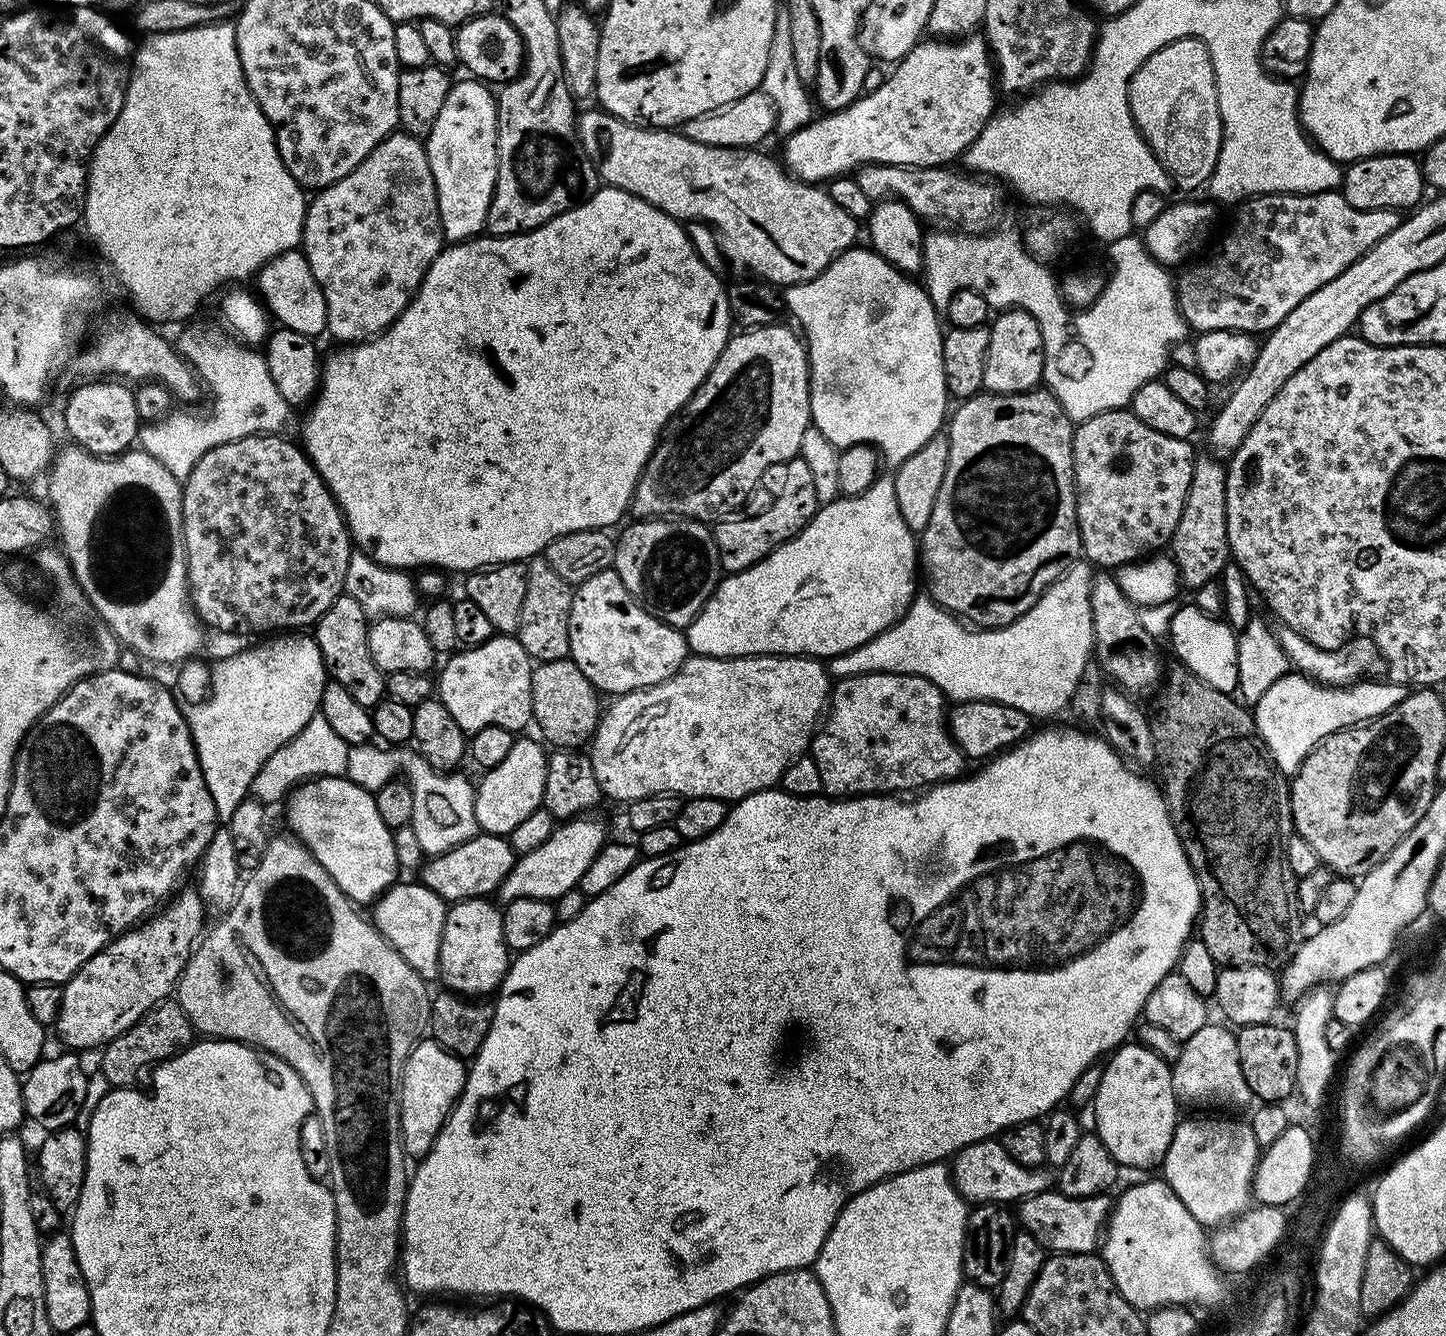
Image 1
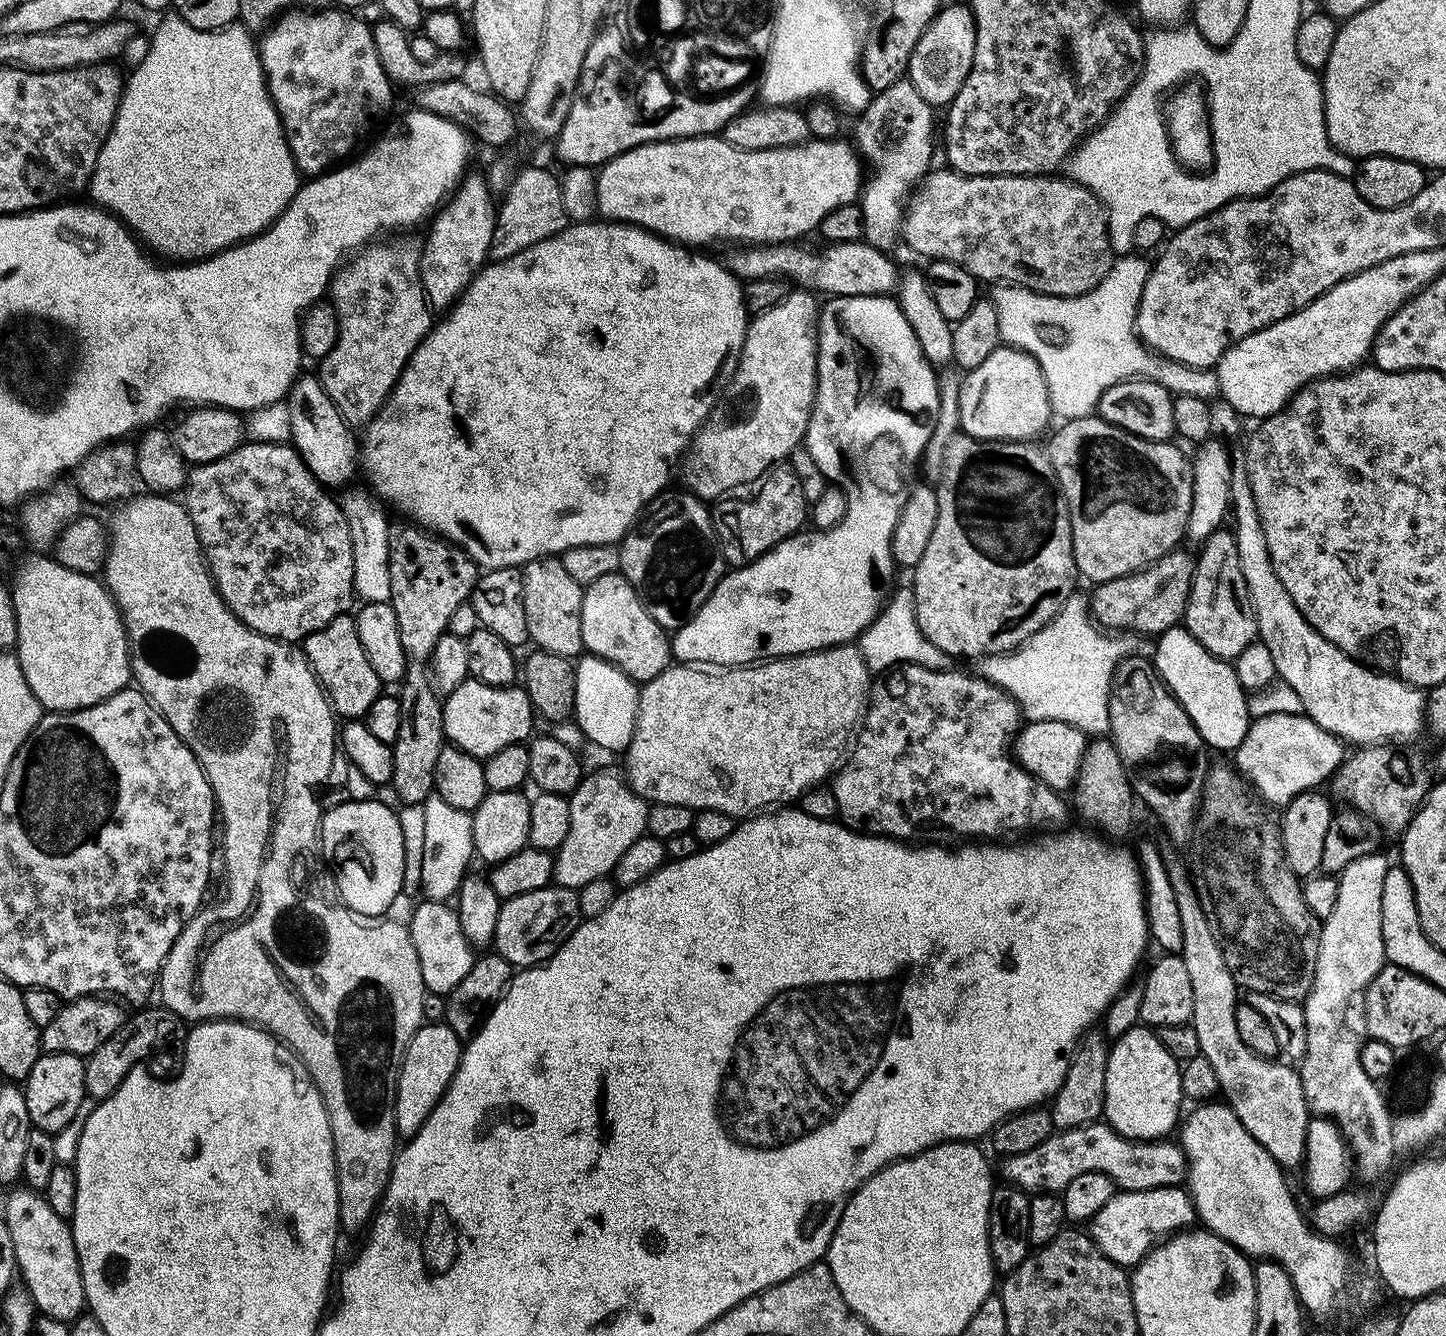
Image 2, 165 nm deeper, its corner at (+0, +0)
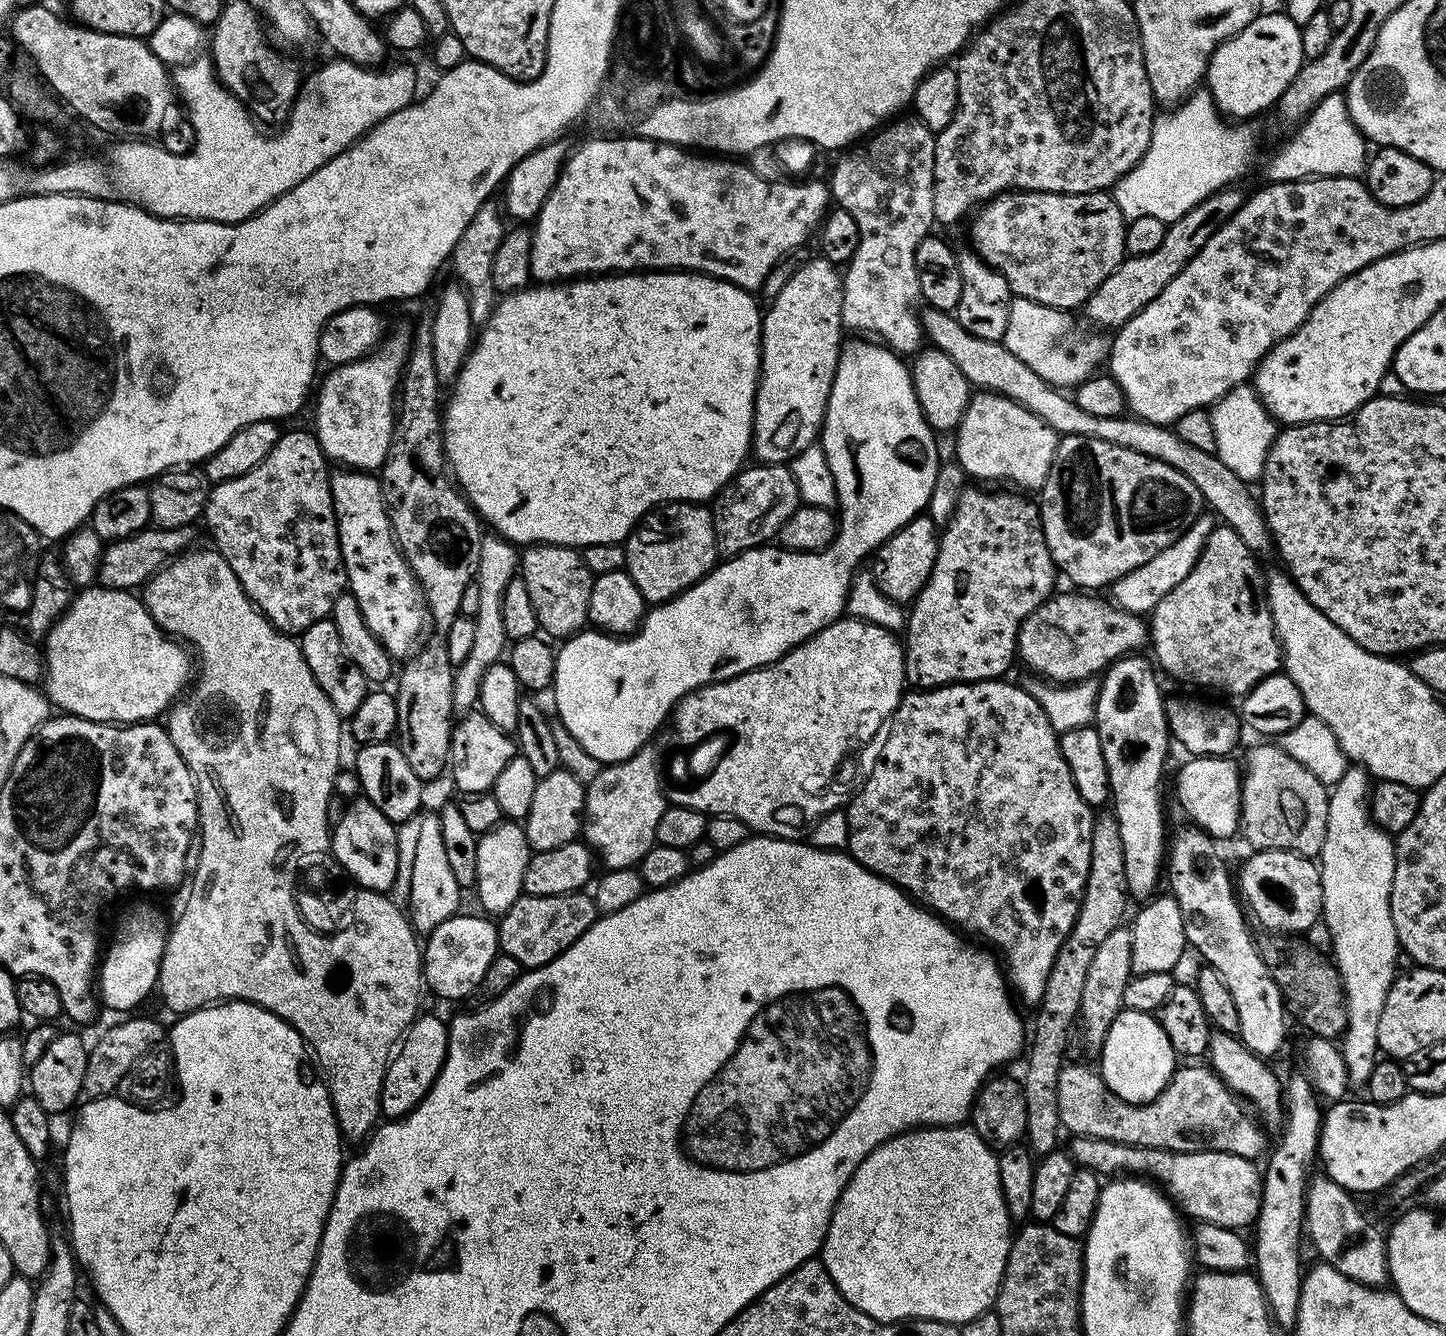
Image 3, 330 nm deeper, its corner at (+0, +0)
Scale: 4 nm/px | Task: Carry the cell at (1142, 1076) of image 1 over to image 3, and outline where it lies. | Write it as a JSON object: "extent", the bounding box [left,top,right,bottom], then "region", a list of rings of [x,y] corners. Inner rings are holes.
{"extent":[1098,1008,1178,1104],"region":[[[1124,1008],[1110,1026],[1106,1042],[1098,1053],[1098,1071],[1106,1086],[1131,1104],[1149,1104],[1170,1082],[1178,1067],[1178,1057],[1166,1030],[1162,1030],[1159,1019],[1151,1012],[1139,1012]]]}

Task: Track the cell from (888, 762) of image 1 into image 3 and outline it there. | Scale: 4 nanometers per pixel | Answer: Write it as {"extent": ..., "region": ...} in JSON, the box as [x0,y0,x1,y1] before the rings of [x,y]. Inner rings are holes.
{"extent":[846,678,1094,1006],"region":[[[997,678],[979,680],[973,684],[944,684],[940,688],[905,691],[900,697],[896,711],[887,721],[886,731],[883,733],[884,745],[880,748],[880,761],[873,766],[872,773],[865,778],[864,785],[856,792],[856,797],[846,804],[850,822],[850,838],[846,852],[866,870],[904,889],[913,901],[919,902],[928,911],[936,913],[940,919],[948,921],[957,929],[965,933],[973,932],[976,936],[989,936],[1004,951],[1003,959],[1006,961],[1015,995],[1019,999],[1021,996],[1026,1003],[1032,1004],[1031,1006],[1036,1006],[1044,997],[1054,958],[1062,942],[1066,942],[1066,934],[1070,934],[1078,918],[1080,899],[1084,897],[1084,887],[1090,870],[1090,838],[1094,808],[1082,798],[1082,794],[1078,794],[1074,774],[1062,754],[1058,733],[1053,728],[1046,710],[1042,710],[1031,691],[1024,689],[1023,692],[1006,681],[1007,679]]]}

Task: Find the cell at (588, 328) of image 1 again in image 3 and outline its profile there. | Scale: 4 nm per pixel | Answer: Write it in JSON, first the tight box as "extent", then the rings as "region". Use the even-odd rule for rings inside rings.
{"extent":[442,270,762,550],"region":[[[637,270],[634,272],[617,272],[615,274],[597,274],[591,278],[573,278],[567,282],[540,282],[535,286],[520,288],[517,292],[501,295],[490,318],[475,333],[474,343],[464,364],[454,377],[451,385],[452,393],[447,393],[446,403],[442,408],[442,431],[444,433],[444,459],[459,489],[468,497],[469,504],[476,509],[477,516],[485,525],[488,524],[495,535],[508,540],[517,546],[529,544],[565,544],[568,548],[582,550],[594,542],[610,542],[619,544],[627,540],[633,528],[652,511],[662,504],[671,504],[677,500],[689,502],[708,502],[717,492],[732,481],[732,477],[745,467],[744,459],[750,456],[752,446],[752,419],[754,418],[754,402],[756,387],[760,381],[760,326],[762,308],[756,305],[757,297],[747,288],[739,288],[716,276],[706,276],[703,272],[687,270]]]}

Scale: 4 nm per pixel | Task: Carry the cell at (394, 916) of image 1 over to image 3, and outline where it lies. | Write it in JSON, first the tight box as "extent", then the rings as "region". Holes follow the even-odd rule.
{"extent":[422,914,500,1000],"region":[[[457,914],[446,918],[446,922],[438,922],[432,932],[427,933],[422,944],[422,980],[428,984],[444,1000],[460,1000],[472,991],[479,989],[486,978],[486,970],[490,970],[490,962],[498,955],[500,947],[500,934],[495,923],[492,924],[487,915],[463,916]]]}

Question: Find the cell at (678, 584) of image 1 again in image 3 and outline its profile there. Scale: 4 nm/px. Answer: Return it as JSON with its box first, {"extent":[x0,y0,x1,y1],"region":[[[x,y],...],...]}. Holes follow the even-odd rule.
{"extent":[623,500,718,605],"region":[[[677,500],[652,509],[623,541],[628,576],[649,605],[663,604],[707,576],[718,563],[711,507]]]}

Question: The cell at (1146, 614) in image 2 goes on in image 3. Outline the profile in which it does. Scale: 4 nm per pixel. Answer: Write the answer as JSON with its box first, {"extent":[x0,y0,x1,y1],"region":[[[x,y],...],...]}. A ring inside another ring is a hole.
{"extent":[1016,590,1150,685],"region":[[[1068,590],[1072,592],[1064,592],[1059,596],[1059,594],[1053,595],[1051,598],[1044,601],[1043,604],[1039,604],[1035,610],[1033,610],[1028,617],[1020,623],[1020,633],[1016,636],[1016,650],[1018,653],[1019,663],[1024,663],[1026,667],[1032,672],[1037,672],[1037,677],[1043,678],[1048,682],[1055,682],[1057,685],[1062,684],[1075,684],[1081,680],[1093,679],[1097,674],[1103,673],[1107,669],[1108,665],[1114,660],[1121,660],[1124,656],[1131,656],[1133,654],[1139,653],[1141,651],[1140,647],[1147,645],[1150,640],[1150,628],[1146,623],[1145,617],[1143,615],[1127,612],[1124,608],[1116,607],[1115,603],[1107,602],[1108,604],[1103,604],[1099,600],[1099,595],[1096,594],[1081,594],[1076,590]]]}

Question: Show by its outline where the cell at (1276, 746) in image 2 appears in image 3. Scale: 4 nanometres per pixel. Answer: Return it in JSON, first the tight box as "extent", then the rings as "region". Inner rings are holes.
{"extent":[1176,756,1242,842],"region":[[[1192,756],[1180,768],[1176,776],[1176,800],[1180,808],[1189,816],[1191,823],[1203,828],[1209,836],[1223,842],[1227,836],[1237,835],[1240,826],[1240,797],[1242,795],[1242,772],[1236,769],[1232,758],[1223,756]]]}

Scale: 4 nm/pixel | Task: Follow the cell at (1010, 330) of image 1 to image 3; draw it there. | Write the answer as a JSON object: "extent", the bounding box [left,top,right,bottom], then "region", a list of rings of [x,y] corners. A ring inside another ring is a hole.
{"extent":[955,390,1058,490],"region":[[[983,390],[969,399],[955,436],[956,460],[966,475],[976,479],[973,481],[1013,480],[1020,490],[1044,487],[1058,443],[1058,434],[1042,418],[1010,398]]]}

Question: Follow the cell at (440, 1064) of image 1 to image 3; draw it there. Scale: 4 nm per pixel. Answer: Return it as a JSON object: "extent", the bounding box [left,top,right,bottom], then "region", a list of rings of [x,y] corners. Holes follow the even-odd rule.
{"extent":[380,1015,448,1118],"region":[[[417,1015],[412,1021],[388,1062],[380,1091],[380,1111],[385,1117],[399,1118],[414,1111],[434,1086],[448,1057],[448,1024],[436,1016],[424,1015]]]}

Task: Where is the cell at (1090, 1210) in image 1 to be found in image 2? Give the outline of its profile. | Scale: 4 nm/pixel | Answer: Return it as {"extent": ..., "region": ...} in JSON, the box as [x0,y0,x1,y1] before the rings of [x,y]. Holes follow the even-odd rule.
{"extent":[1086,1187,1197,1270],"region":[[[1187,1187],[1133,1192],[1117,1190],[1110,1202],[1106,1202],[1106,1206],[1102,1206],[1102,1210],[1098,1210],[1098,1214],[1094,1214],[1094,1218],[1087,1221],[1086,1231],[1098,1250],[1102,1250],[1106,1258],[1110,1258],[1110,1262],[1131,1270],[1165,1237],[1191,1229],[1197,1220],[1196,1207]]]}

